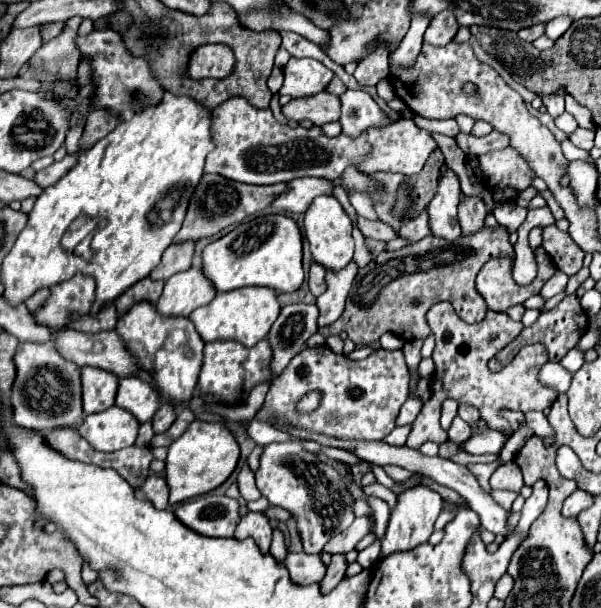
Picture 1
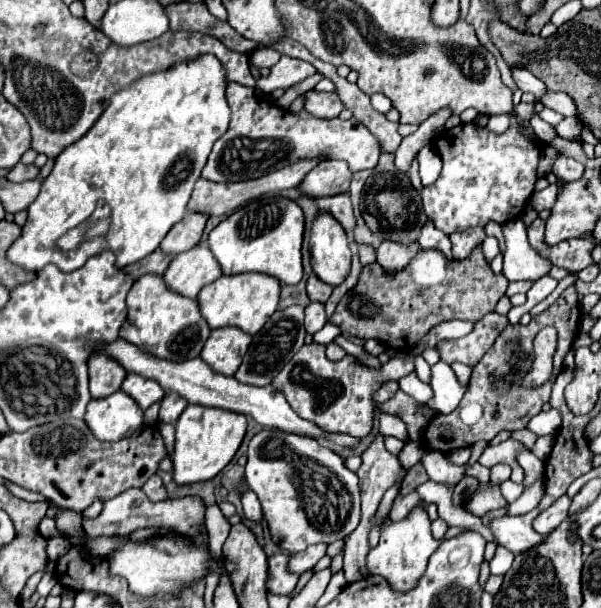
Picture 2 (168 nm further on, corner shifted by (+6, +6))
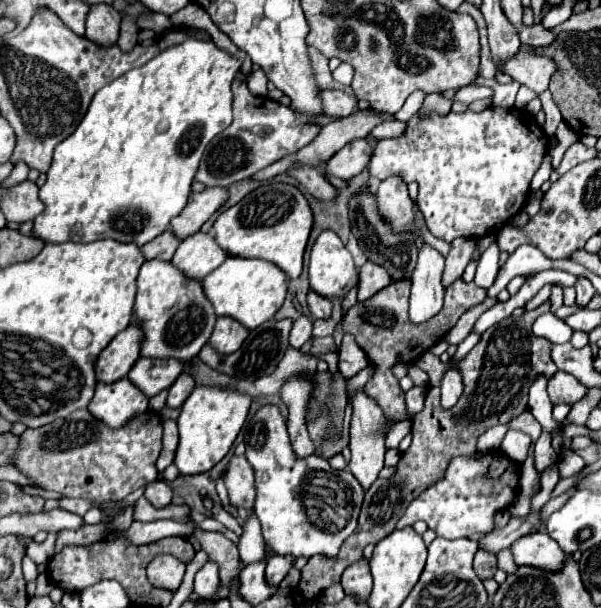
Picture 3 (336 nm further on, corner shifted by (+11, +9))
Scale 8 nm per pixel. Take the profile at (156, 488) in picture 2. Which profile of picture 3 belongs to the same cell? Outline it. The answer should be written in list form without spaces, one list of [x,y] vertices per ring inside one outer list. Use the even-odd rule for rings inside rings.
[[[155,480],[155,482],[149,482],[145,486],[145,494],[143,494],[155,508],[163,508],[171,502],[171,488],[167,486],[167,482],[163,480]]]

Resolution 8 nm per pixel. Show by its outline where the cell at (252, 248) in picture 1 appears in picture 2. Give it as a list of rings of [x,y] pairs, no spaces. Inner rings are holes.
[[[260,197],[240,207],[228,219],[220,221],[208,235],[208,245],[222,271],[228,275],[258,271],[296,285],[302,279],[302,235],[304,213],[300,205],[286,197]]]

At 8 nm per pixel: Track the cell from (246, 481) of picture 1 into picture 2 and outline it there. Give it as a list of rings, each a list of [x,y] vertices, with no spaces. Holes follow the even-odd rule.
[[[248,491],[242,495],[242,507],[244,507],[244,517],[254,521],[254,523],[262,523],[262,509],[260,509],[260,501],[258,497]]]

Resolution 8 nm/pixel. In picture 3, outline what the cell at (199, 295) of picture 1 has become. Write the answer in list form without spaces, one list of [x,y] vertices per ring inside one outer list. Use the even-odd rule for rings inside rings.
[[[197,232],[181,240],[171,264],[181,270],[187,278],[201,280],[225,262],[227,254],[215,244],[213,236]]]

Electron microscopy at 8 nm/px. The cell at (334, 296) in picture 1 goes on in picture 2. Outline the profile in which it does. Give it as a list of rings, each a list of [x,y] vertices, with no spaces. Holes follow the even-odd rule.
[[[310,303],[306,307],[306,319],[304,319],[304,327],[306,327],[306,333],[314,335],[316,331],[320,331],[324,325],[326,325],[326,313],[324,313],[324,305],[318,305],[318,303]]]

